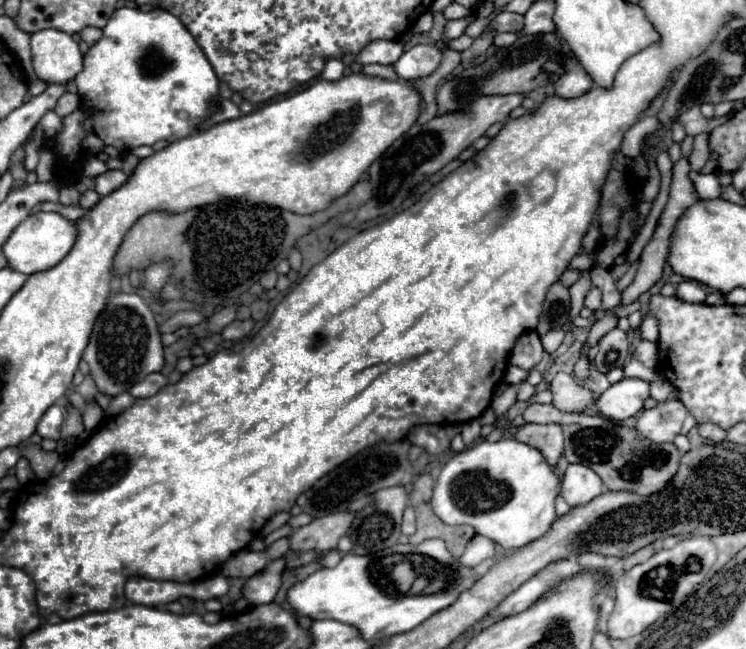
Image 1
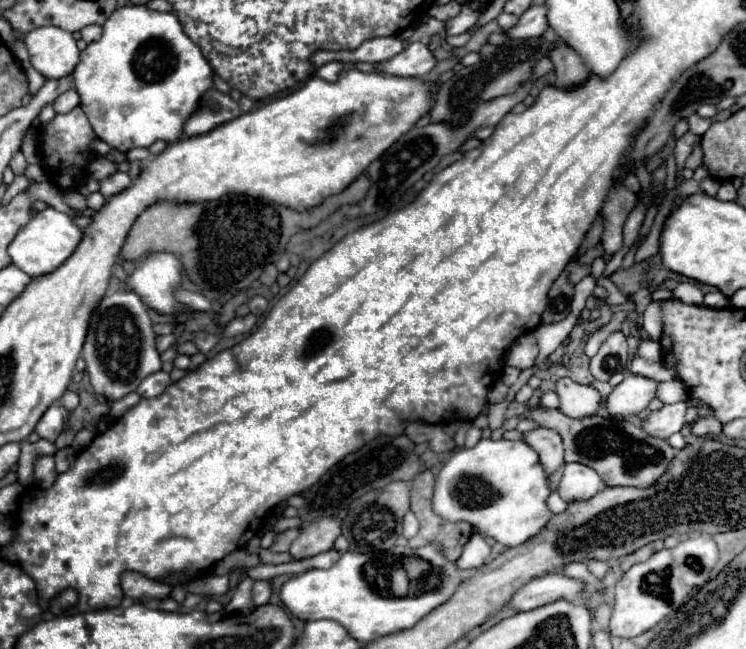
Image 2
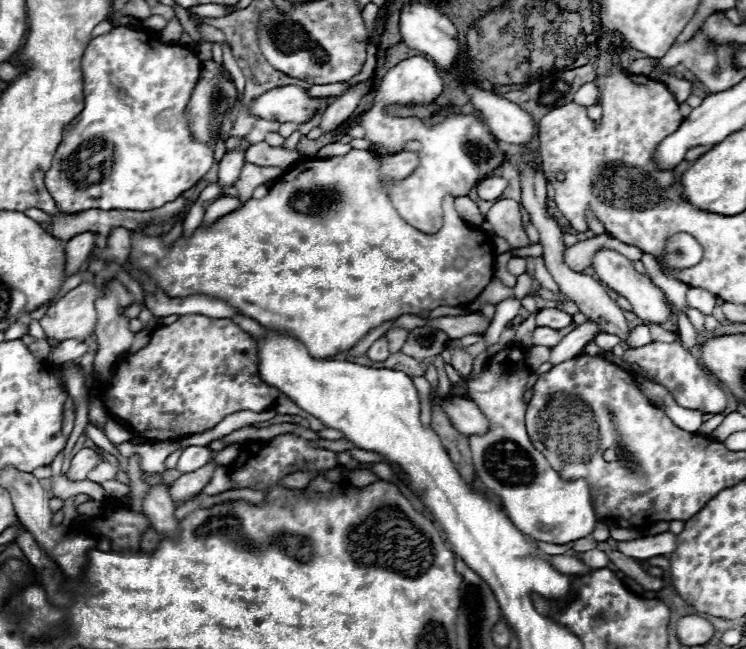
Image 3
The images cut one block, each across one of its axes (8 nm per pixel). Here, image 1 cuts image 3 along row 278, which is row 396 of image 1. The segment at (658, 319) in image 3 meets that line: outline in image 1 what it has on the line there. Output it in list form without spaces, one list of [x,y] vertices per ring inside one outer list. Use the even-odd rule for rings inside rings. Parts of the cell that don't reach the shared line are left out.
[[[624,378],[612,384],[602,396],[596,400],[596,410],[610,420],[626,420],[636,416],[644,402],[650,398],[650,384],[638,378]]]

